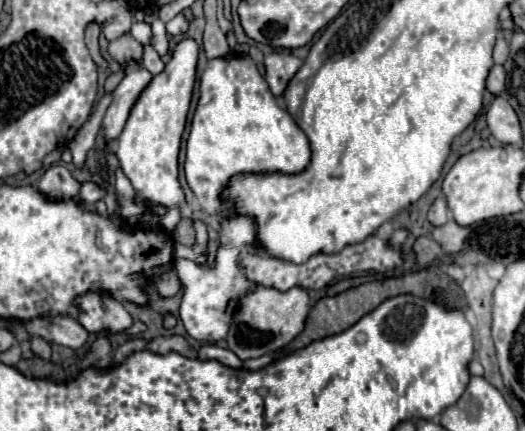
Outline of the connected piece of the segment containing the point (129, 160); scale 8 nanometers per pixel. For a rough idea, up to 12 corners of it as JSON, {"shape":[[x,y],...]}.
{"shape":[[183,38],[131,108],[115,144],[139,196],[167,208],[173,228],[183,190],[177,156],[199,44]]}

